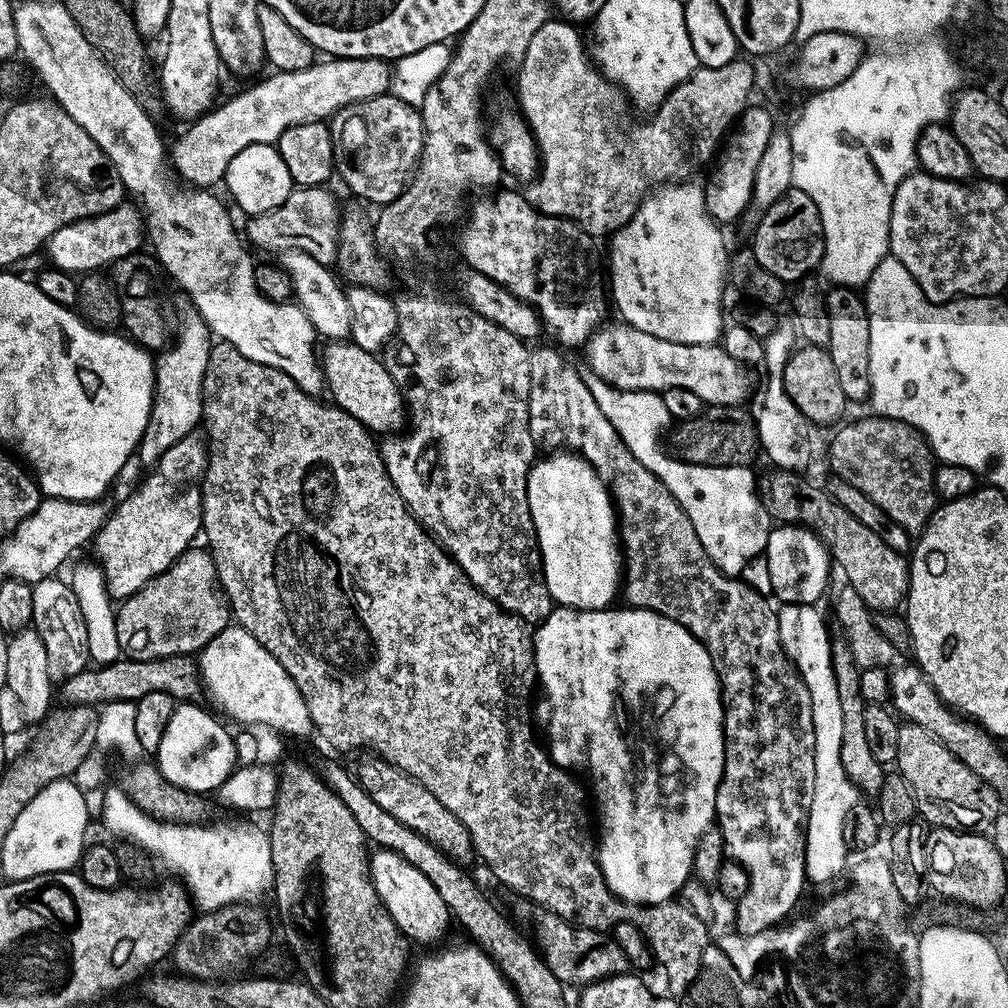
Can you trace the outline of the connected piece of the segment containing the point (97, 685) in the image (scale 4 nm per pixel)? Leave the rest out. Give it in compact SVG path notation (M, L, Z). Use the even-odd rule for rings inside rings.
M191 655L167 656L157 660L129 660L121 658L112 664L89 666L74 678L63 681L58 688L65 705L103 706L115 700L133 702L146 698L146 694L170 694L177 702L196 702L202 696L202 683L197 661Z

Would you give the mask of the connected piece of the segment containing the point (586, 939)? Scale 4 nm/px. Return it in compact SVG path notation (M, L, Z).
M536 910L532 916L532 928L536 931L535 943L542 953L543 960L565 986L573 984L576 990L586 984L593 984L611 976L623 976L630 965L622 946L607 931L598 928L583 928L563 920L558 914Z

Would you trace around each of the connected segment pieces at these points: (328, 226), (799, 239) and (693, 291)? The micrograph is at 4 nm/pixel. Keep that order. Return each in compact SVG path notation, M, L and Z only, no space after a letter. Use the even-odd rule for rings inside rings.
M293 187L291 194L278 206L269 212L263 212L251 217L247 222L247 239L265 248L268 252L279 254L289 250L300 250L310 254L317 262L332 266L336 262L336 251L340 245L340 222L342 211L336 205L334 197L328 193L327 187L298 188Z
M793 186L786 194L782 194L782 198L778 198L778 202L774 202L774 206L766 209L759 219L750 249L757 262L766 270L785 282L800 282L819 269L820 260L824 257L824 231L818 206L814 206L814 198L810 198L810 194Z
M677 182L657 187L649 191L648 195L641 200L634 218L626 222L618 231L611 233L610 241L612 245L608 248L608 268L612 271L612 284L610 280L610 300L620 311L619 319L625 324L634 326L646 334L654 334L654 338L666 338L670 342L682 342L683 344L707 344L715 345L721 339L726 327L724 320L724 308L720 305L720 299L724 296L724 282L726 286L726 273L729 271L730 249L724 245L724 236L720 233L721 225L712 219L707 212L706 202L704 201L704 189L696 182Z

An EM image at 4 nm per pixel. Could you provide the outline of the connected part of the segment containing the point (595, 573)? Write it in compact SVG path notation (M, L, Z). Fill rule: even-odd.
M556 450L548 454L545 460L544 457L537 459L528 475L528 505L530 506L530 518L534 522L536 531L536 545L540 548L540 564L544 567L546 590L550 590L553 605L561 608L577 608L583 612L593 612L599 608L609 607L615 601L612 599L618 596L622 588L622 545L618 531L618 509L612 502L612 493L608 491L607 484L594 470L594 466L590 466L590 462L586 462L571 450Z

